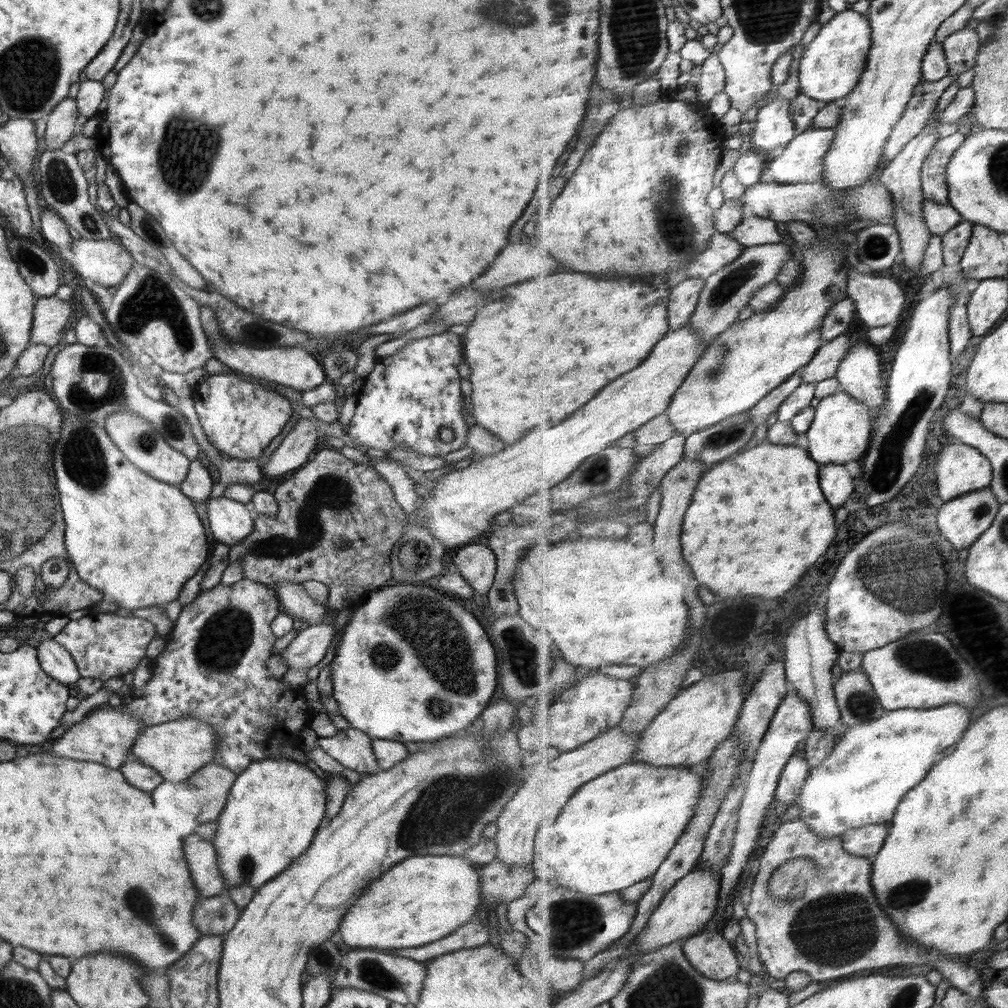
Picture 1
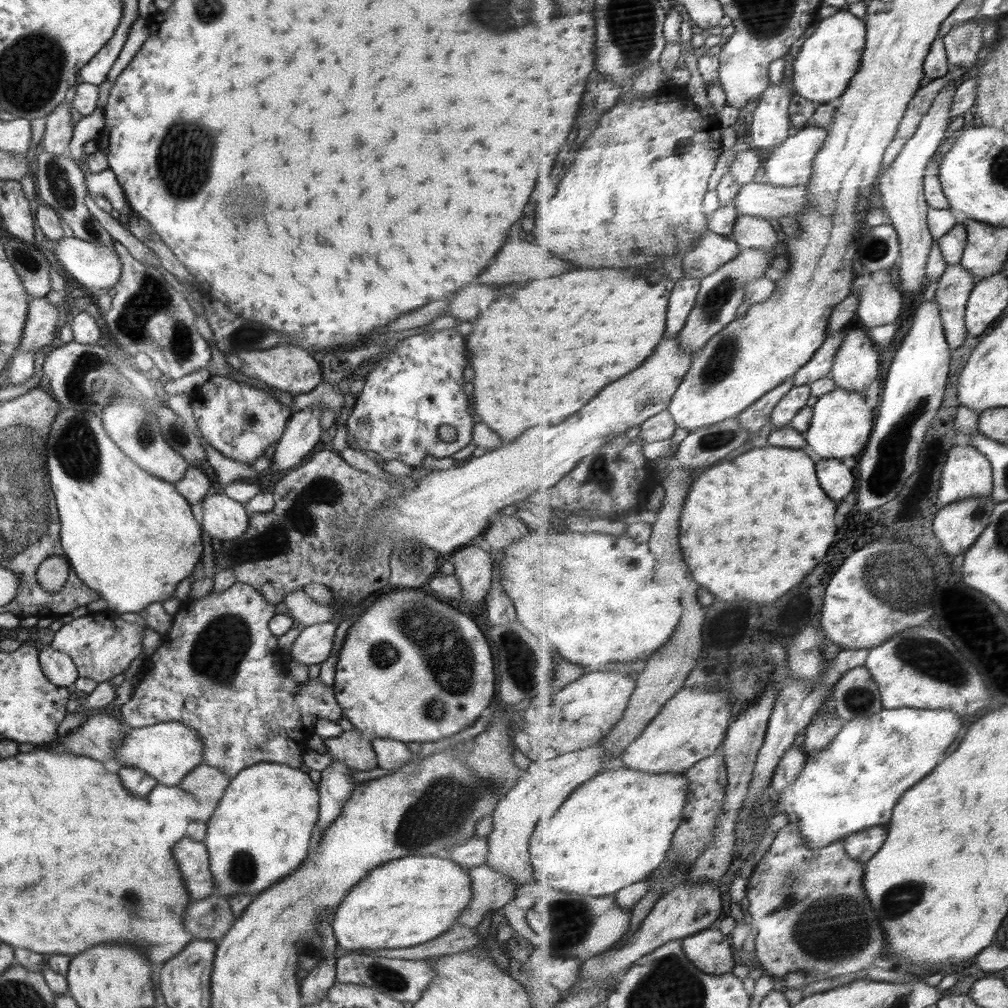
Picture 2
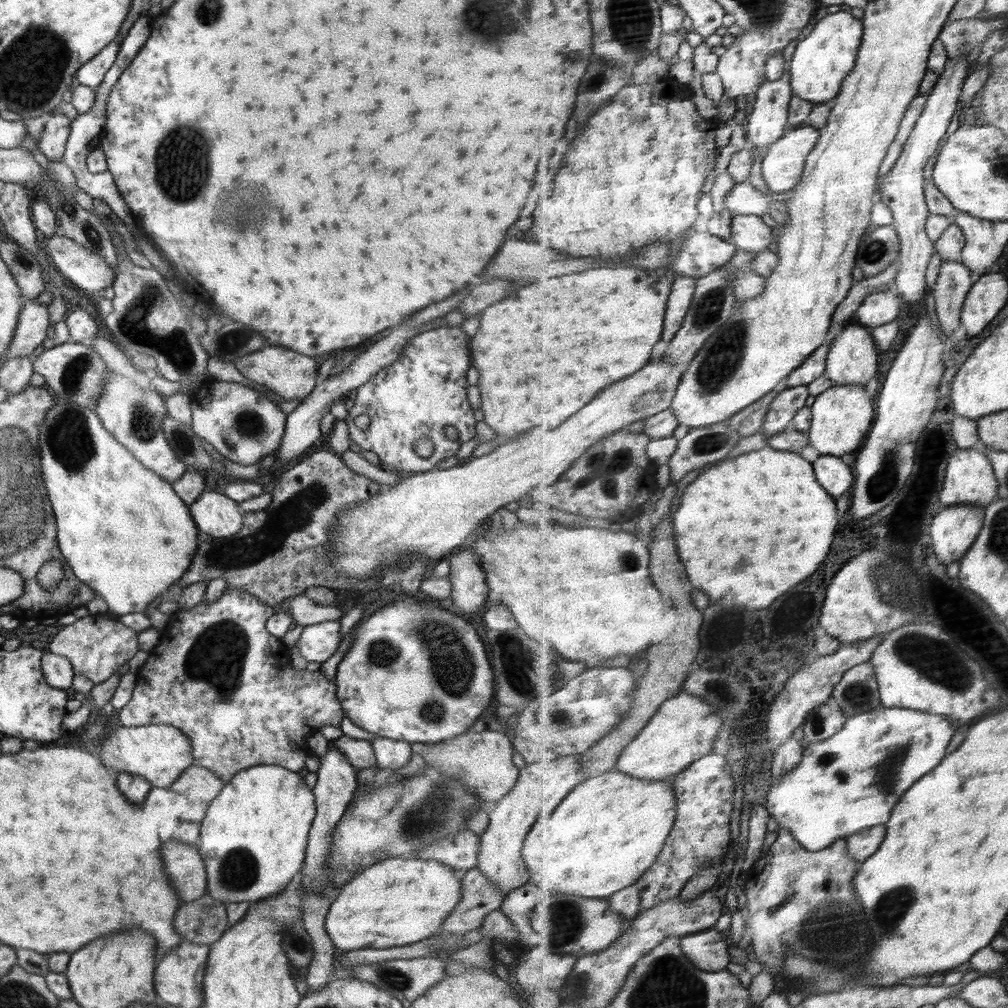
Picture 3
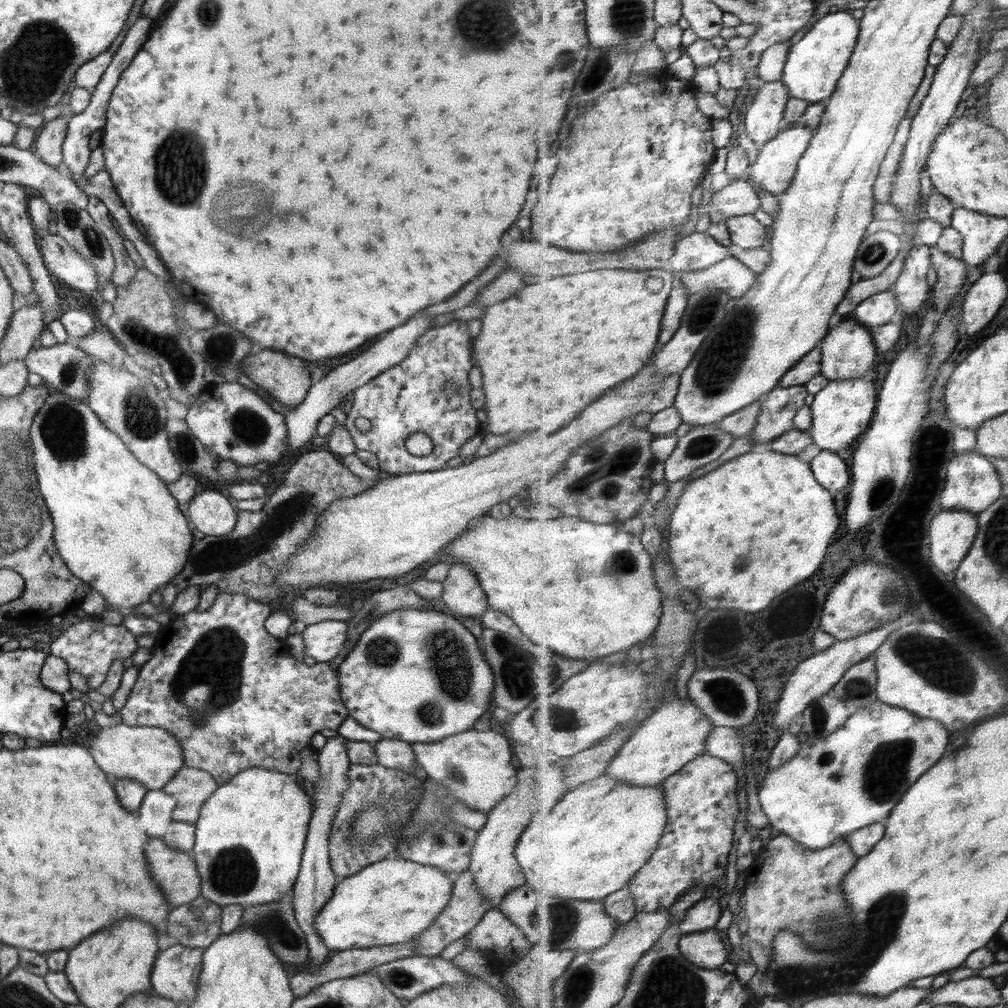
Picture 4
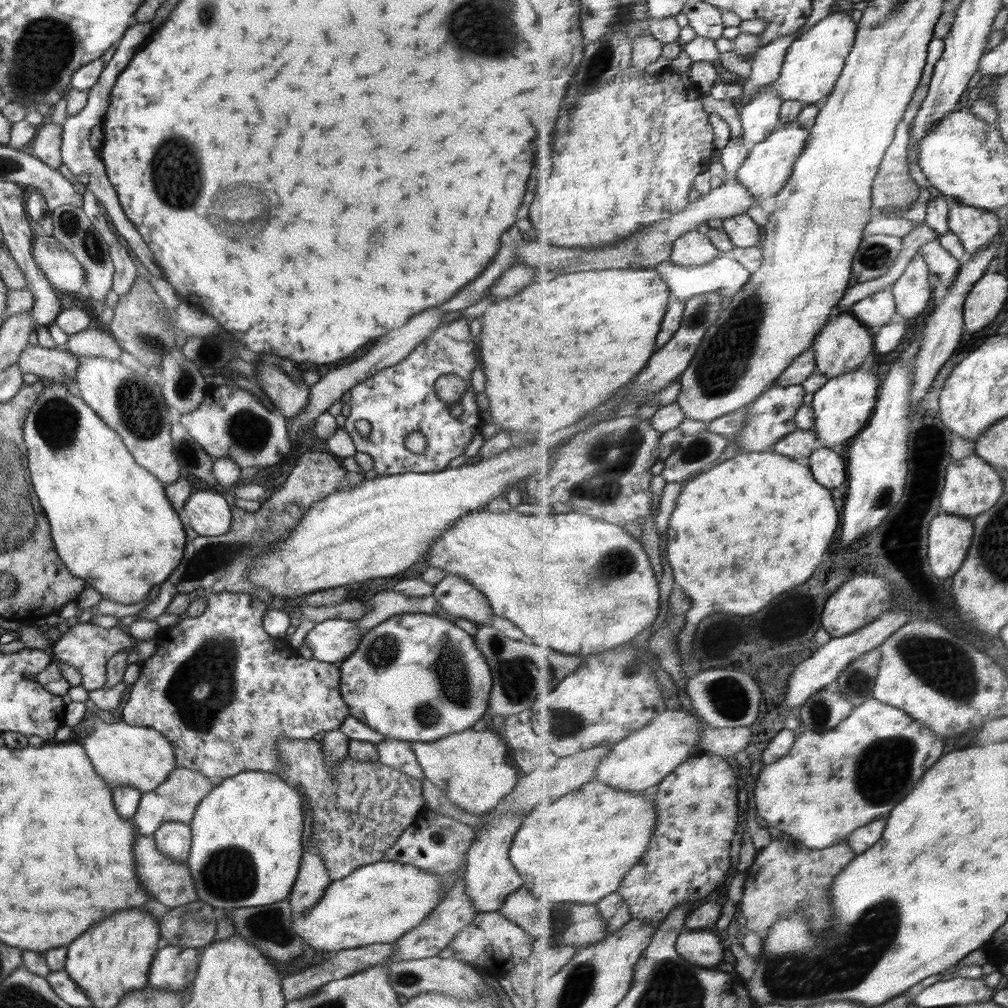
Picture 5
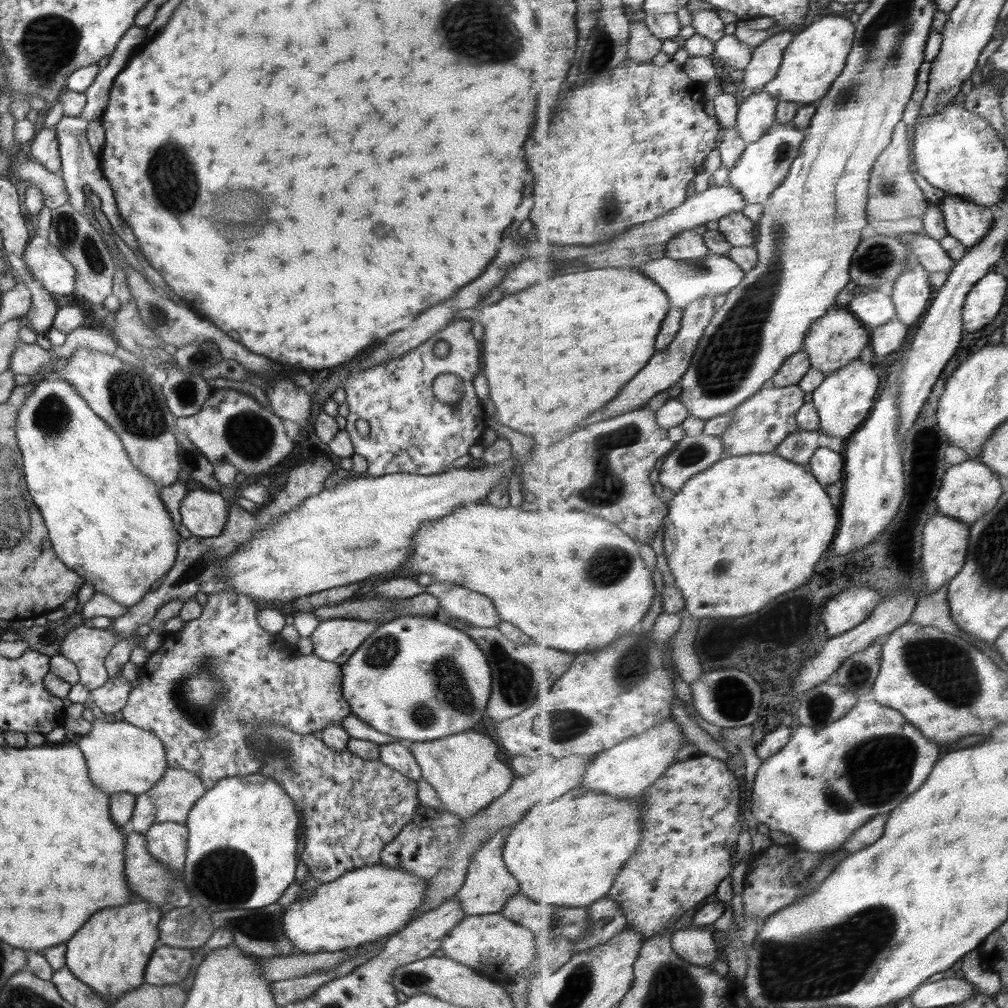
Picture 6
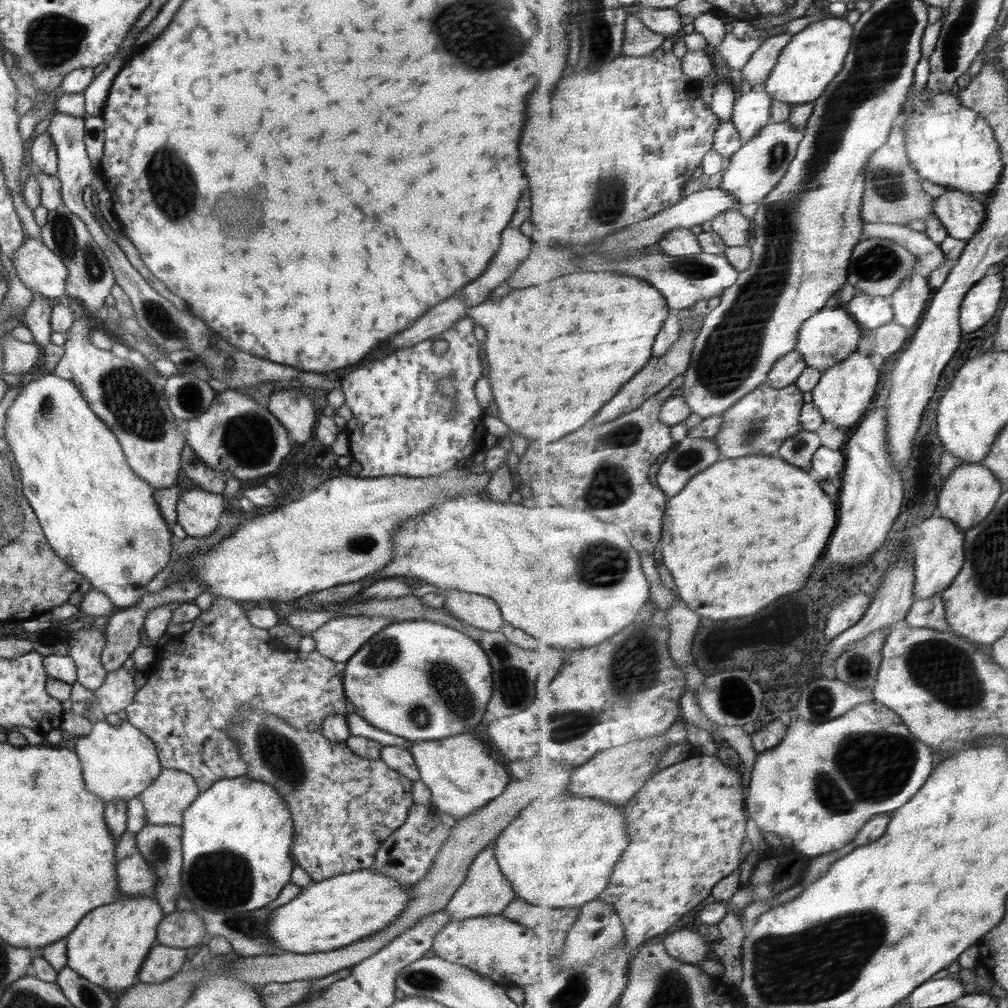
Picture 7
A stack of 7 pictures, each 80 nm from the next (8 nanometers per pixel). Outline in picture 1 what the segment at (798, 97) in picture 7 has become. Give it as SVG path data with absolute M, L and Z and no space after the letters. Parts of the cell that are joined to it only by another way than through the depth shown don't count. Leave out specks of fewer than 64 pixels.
M856 10L837 13L809 44L800 63L800 92L813 99L832 103L855 91L867 71L873 47L873 28L868 14Z

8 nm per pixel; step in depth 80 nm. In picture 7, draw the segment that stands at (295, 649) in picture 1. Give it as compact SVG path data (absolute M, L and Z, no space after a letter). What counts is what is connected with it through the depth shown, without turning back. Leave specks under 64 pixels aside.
M343 615L329 620L314 631L316 647L322 656L336 662L346 662L355 652L380 630L395 620L382 616Z

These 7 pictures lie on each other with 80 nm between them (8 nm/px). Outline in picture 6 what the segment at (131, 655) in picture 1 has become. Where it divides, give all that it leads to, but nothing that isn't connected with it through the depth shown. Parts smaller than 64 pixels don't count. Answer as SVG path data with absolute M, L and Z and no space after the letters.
M84 625L78 626L78 628L64 634L59 646L59 654L65 656L77 666L80 684L91 691L104 686L109 679L103 662L118 641L117 634L112 632L110 628L99 630Z

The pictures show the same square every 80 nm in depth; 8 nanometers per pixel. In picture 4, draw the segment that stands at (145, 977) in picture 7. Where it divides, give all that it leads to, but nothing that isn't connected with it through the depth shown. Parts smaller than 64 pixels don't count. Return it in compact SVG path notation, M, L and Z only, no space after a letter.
M176 944L164 951L159 951L151 972L154 994L173 1000L179 1004L192 1004L196 998L199 976L202 970L202 953L204 949Z

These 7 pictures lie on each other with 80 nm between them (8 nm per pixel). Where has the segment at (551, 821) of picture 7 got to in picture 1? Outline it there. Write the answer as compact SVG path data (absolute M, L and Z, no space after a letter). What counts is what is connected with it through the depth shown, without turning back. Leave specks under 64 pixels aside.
M632 762L615 768L598 778L591 780L590 783L585 784L572 798L571 802L567 804L563 815L559 818L559 822L553 825L550 830L548 827L542 827L540 832L536 832L534 838L534 859L533 870L537 873L537 878L544 881L548 880L547 872L552 870L554 874L558 873L560 887L572 888L578 890L582 894L590 894L590 896L608 895L614 892L624 892L628 888L641 883L647 878L654 877L658 870L668 860L674 848L678 846L678 842L686 833L692 819L695 817L695 811L699 802L703 798L703 778L697 772L692 770L692 767L679 766L660 766L641 762Z

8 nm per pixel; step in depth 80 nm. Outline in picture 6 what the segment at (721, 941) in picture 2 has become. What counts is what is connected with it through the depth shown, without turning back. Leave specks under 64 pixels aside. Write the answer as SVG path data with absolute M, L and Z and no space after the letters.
M694 928L694 930L680 930L673 936L675 951L684 960L702 967L710 967L720 956L714 933L708 928Z

